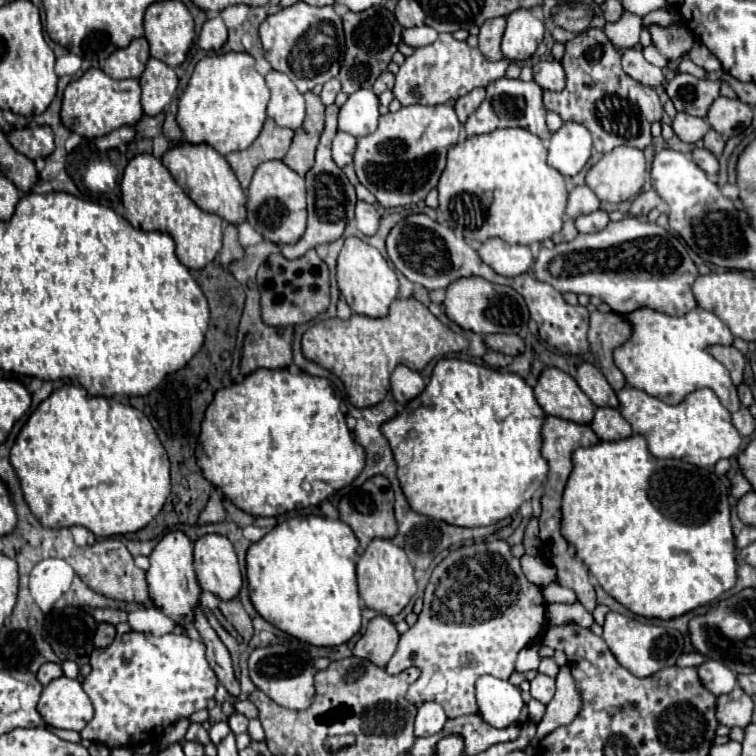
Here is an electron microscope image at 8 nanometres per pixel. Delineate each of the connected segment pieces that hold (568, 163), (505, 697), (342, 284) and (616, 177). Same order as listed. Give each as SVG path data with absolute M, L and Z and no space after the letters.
M565 122L549 140L547 164L563 176L575 176L591 158L591 134L575 122Z
M483 674L475 684L475 696L481 718L493 728L507 728L519 720L525 706L521 690L507 680Z
M349 236L345 238L345 244L339 252L337 258L337 284L341 296L347 300L349 308L357 314L365 314L371 318L385 316L389 310L389 304L397 298L399 294L399 282L389 266L389 262L381 256L381 252L367 242Z
M619 146L603 154L587 172L587 186L605 202L623 202L641 192L647 178L645 156L637 148Z

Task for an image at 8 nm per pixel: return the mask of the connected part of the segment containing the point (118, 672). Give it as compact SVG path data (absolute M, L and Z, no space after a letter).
M131 630L127 634L117 634L109 646L93 650L91 668L91 674L83 680L83 690L95 706L95 716L79 734L89 742L107 746L109 750L163 736L167 726L191 716L195 710L207 708L207 702L217 690L217 676L205 658L205 644L179 632L153 636Z

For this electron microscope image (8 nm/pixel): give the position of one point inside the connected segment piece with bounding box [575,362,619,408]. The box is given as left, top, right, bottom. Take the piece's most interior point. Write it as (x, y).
(591, 381)

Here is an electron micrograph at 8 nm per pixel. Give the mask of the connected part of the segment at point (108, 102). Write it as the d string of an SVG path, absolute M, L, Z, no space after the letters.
M89 68L81 78L67 84L63 92L61 122L79 136L105 136L121 126L133 126L143 116L141 88L137 80L113 80L101 68Z

